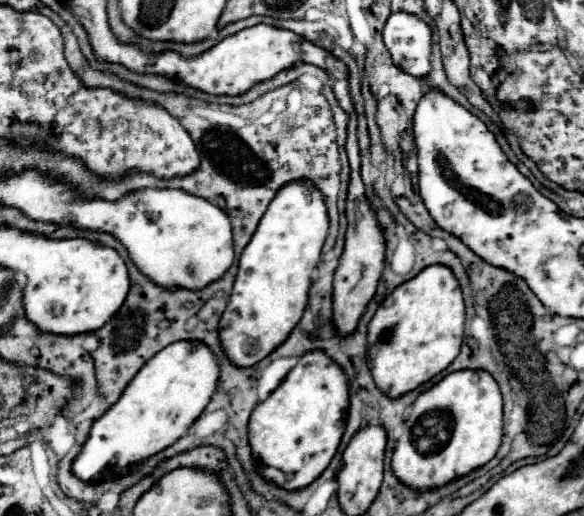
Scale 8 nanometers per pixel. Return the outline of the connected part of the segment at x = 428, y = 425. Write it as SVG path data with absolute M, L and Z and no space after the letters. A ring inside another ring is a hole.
M486 370L450 372L412 404L404 434L394 448L392 468L398 480L410 488L438 488L492 460L500 440L502 394L498 382Z

